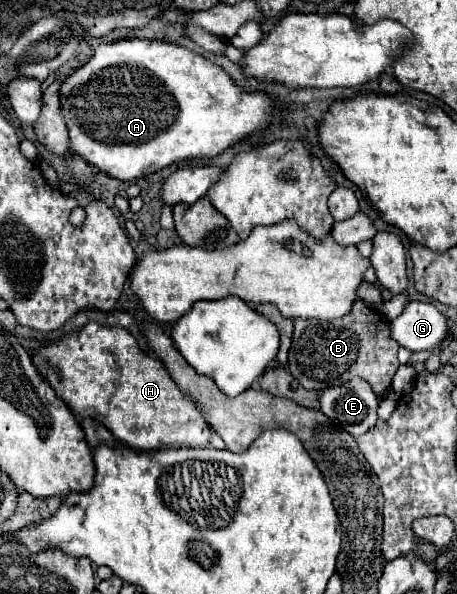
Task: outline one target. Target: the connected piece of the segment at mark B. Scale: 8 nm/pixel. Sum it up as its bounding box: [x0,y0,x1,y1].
[288,300,398,396]

